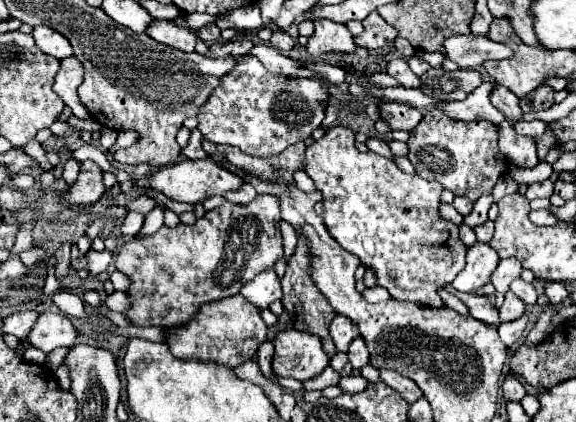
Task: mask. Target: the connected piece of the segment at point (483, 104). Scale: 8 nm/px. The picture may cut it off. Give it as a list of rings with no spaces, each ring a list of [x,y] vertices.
[[[490,81],[482,83],[464,101],[446,101],[446,103],[438,103],[434,107],[440,109],[450,119],[458,119],[458,121],[486,119],[494,125],[500,125],[504,121],[504,117],[498,117],[498,109],[494,109],[494,105],[490,103],[492,87],[494,87],[494,83],[490,83]]]

